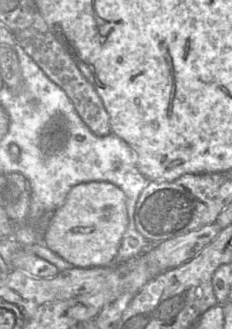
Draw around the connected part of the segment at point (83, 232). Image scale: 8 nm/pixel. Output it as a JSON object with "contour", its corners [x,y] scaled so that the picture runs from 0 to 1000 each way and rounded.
{"contour":[[[453,550],[345,556],[297,581],[272,623],[224,647],[181,736],[319,815],[453,812],[496,787],[552,678],[543,596],[500,562]]]}

